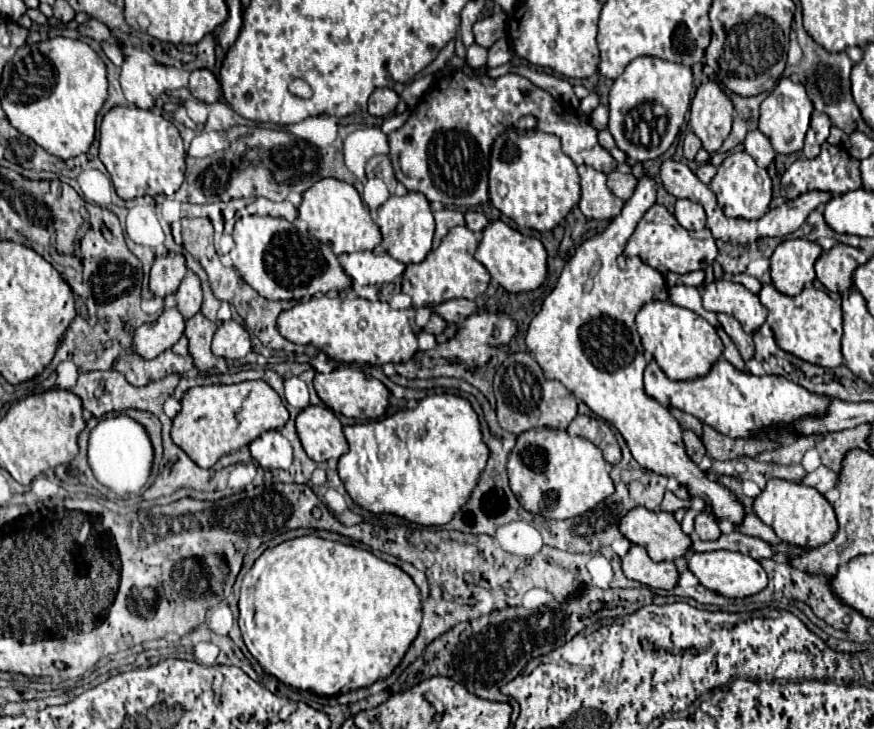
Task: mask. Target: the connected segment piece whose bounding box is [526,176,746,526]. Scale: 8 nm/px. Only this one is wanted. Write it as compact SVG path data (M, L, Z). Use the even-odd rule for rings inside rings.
M642 176L638 180L634 196L624 204L622 212L616 218L612 218L612 222L602 232L588 238L582 246L578 246L576 254L568 260L568 264L564 266L564 270L558 278L556 288L552 290L550 296L546 296L542 310L530 322L530 328L528 328L528 334L526 334L526 346L536 356L546 378L560 380L592 412L596 412L606 422L614 424L614 428L626 440L634 460L644 470L656 472L656 474L666 476L666 478L670 478L670 476L676 478L688 490L690 498L700 498L710 506L710 510L718 518L718 522L730 522L734 526L740 526L744 522L744 516L746 516L744 504L726 486L718 484L716 480L710 480L690 460L690 456L686 454L684 442L682 442L682 428L680 428L678 420L668 412L668 408L654 402L644 392L642 374L644 374L644 368L646 368L646 360L642 356L644 348L640 344L640 336L636 332L636 320L634 318L644 304L654 302L654 300L668 300L668 282L666 282L664 274L660 274L656 268L648 266L646 262L642 262L638 256L626 258L626 270L620 270L616 260L618 260L618 256L624 254L624 248L626 248L632 232L636 230L642 216L654 204L656 204L654 182L646 176Z

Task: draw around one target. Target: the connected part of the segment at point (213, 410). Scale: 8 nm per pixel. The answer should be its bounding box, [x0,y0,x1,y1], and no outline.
[172,380,288,468]

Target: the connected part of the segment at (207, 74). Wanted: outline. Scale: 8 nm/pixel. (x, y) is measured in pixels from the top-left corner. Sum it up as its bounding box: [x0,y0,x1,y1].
[190,70,220,102]

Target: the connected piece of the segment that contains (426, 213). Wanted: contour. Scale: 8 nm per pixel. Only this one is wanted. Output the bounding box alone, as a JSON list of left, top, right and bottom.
[376,192,434,264]

